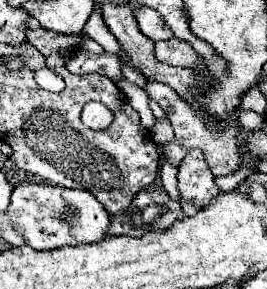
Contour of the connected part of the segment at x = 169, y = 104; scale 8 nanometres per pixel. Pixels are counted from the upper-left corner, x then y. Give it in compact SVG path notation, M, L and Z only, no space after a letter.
M147 82L145 86L147 94L159 102L159 106L163 108L165 116L169 118L169 122L173 124L175 130L175 140L165 144L165 156L167 160L177 168L181 164L181 158L185 158L189 148L199 148L205 154L205 162L209 166L209 170L213 172L213 176L227 176L233 174L239 164L241 164L241 146L243 146L243 138L239 134L239 128L233 128L229 124L217 124L213 120L209 120L207 116L201 116L193 110L193 106L189 106L173 88L169 88L167 84L159 84L159 82Z

